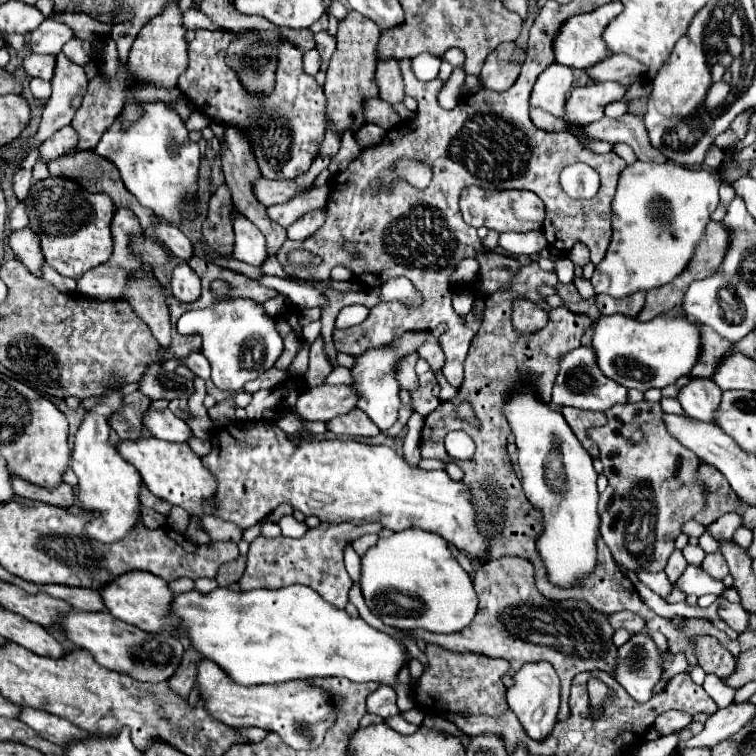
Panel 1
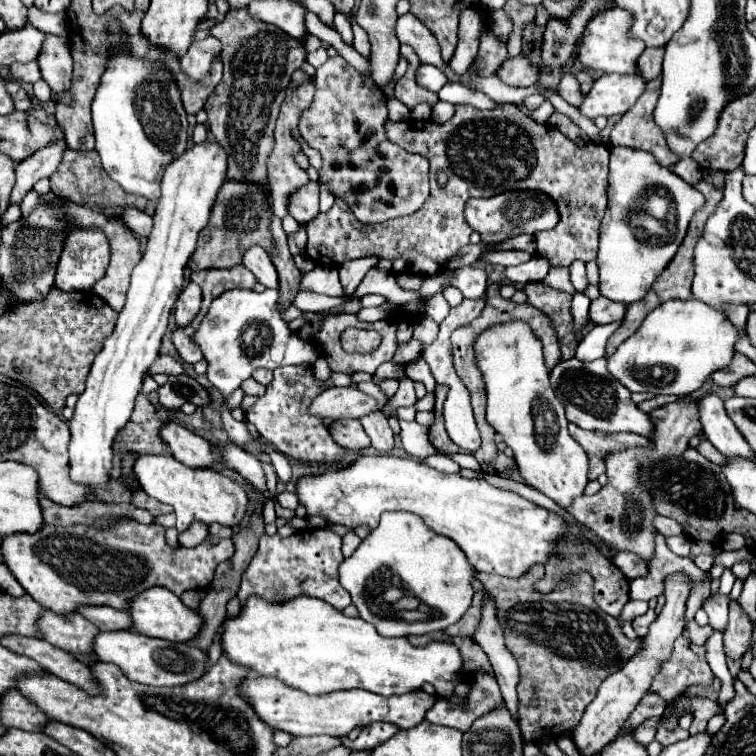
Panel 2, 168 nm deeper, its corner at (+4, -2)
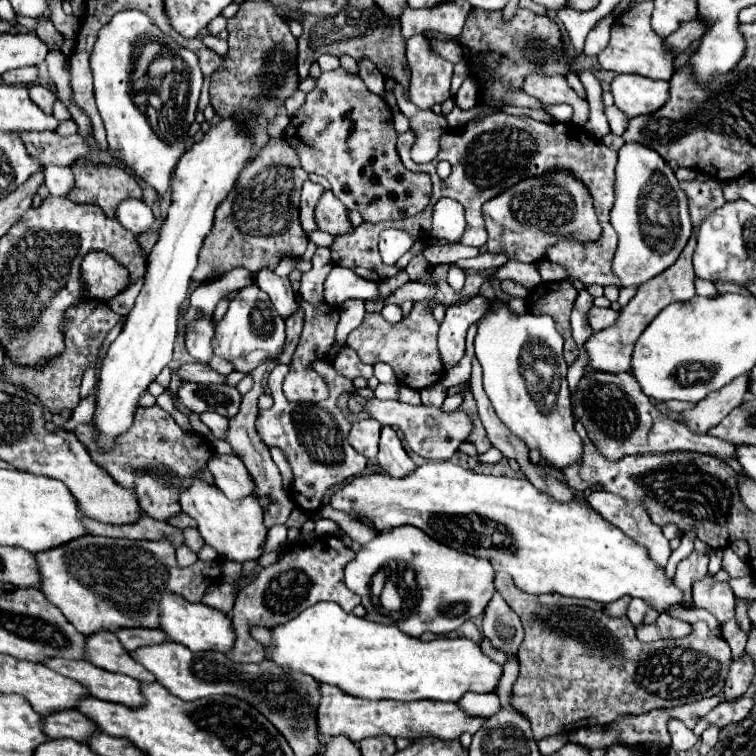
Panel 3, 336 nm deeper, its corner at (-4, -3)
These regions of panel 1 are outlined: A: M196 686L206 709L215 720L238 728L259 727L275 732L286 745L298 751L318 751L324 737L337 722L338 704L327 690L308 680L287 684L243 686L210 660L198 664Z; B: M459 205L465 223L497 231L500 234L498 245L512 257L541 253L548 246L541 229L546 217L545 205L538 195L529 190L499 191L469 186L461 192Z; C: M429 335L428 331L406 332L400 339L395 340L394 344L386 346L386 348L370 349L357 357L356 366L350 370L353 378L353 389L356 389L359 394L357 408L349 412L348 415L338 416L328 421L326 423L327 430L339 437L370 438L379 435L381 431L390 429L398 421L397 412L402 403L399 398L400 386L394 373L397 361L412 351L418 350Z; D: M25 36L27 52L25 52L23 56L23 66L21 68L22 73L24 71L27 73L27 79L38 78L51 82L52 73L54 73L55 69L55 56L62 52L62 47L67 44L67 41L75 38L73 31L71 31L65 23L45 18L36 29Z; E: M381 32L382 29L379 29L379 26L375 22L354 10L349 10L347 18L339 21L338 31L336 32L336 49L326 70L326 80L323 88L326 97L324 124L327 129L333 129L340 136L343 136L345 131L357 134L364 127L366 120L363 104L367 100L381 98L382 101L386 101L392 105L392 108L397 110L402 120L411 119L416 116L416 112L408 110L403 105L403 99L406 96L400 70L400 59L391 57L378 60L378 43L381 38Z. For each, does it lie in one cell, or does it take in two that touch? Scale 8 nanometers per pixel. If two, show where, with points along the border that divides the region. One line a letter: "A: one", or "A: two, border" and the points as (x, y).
A: one
B: two, border (541, 230), (524, 232), (505, 231), (499, 233)
C: two, border (357, 408), (360, 408), (366, 414), (379, 432)
D: two, border (27, 51), (42, 53), (56, 55)
E: two, border (378, 60), (375, 66), (375, 81), (380, 97)

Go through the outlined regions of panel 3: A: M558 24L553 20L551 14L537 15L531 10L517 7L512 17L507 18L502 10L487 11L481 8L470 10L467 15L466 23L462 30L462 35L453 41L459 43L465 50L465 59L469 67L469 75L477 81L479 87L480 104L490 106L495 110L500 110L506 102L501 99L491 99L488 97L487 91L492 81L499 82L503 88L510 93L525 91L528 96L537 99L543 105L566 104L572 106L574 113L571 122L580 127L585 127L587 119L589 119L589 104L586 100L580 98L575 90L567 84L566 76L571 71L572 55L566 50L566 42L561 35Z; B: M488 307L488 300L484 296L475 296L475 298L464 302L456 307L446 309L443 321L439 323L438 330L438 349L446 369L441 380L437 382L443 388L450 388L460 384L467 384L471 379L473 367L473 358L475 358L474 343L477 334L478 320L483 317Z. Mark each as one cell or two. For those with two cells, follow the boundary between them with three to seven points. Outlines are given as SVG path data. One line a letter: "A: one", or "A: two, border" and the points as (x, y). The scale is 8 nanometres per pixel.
A: two, border (565, 77), (560, 74), (531, 73), (522, 83), (523, 90)
B: two, border (477, 321), (468, 328), (464, 336), (464, 355), (456, 364), (446, 369)

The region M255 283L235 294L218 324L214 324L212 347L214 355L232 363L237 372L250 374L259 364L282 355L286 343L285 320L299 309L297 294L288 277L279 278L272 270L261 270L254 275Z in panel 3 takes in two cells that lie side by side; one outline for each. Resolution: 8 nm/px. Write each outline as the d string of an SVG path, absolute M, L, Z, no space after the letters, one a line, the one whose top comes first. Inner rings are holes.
M266 269L261 270L254 277L257 286L269 296L275 310L284 321L300 308L298 296L294 293L288 277L279 278L272 270Z
M256 283L239 290L235 298L231 298L223 319L214 324L214 355L231 362L237 372L250 374L259 364L278 359L285 343L285 322L275 310L269 296Z

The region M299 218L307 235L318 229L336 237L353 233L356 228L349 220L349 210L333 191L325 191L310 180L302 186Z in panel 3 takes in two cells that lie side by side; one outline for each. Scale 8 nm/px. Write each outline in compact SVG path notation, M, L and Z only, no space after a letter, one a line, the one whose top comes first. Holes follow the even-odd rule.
M310 180L305 181L302 186L299 218L300 224L307 235L318 229L315 220L315 209L323 193L325 193L323 186L314 184Z
M325 191L315 209L318 230L328 232L334 237L353 233L356 227L349 219L347 207L333 195L333 191Z

